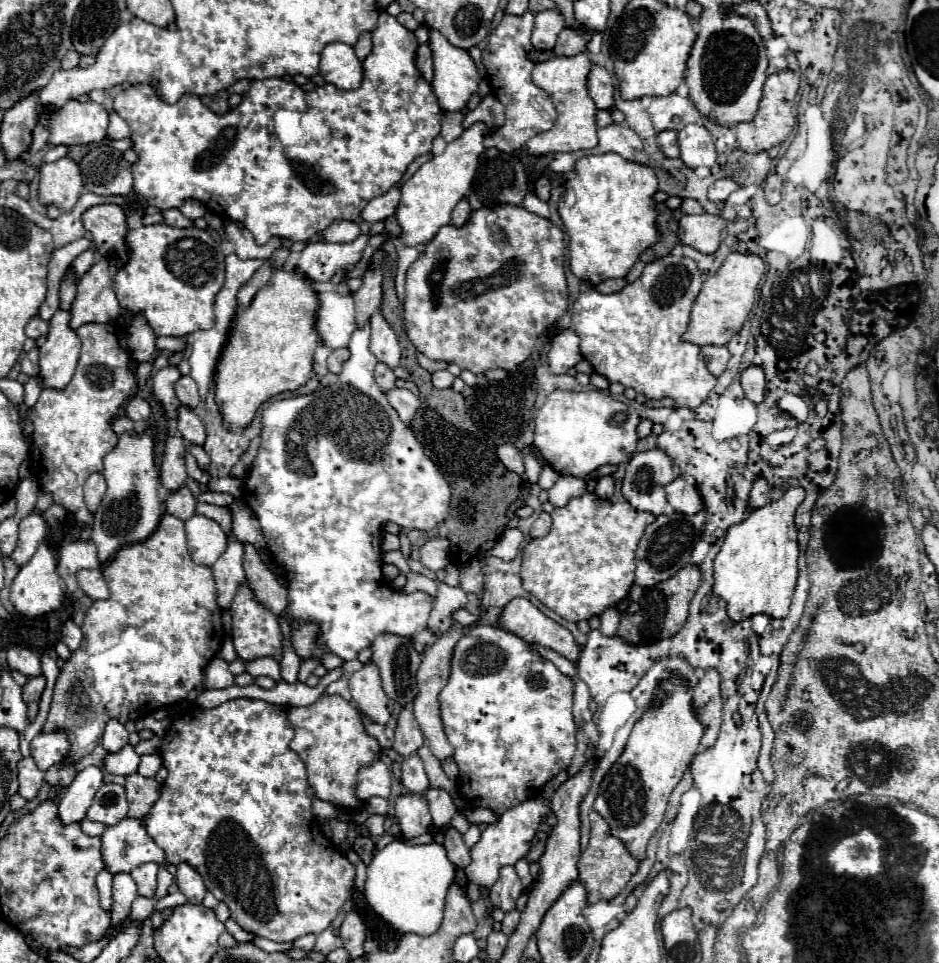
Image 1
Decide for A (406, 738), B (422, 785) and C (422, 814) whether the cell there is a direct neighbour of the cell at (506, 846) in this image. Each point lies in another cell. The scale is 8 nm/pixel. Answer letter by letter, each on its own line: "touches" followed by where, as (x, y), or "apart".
A: apart
B: apart
C: apart

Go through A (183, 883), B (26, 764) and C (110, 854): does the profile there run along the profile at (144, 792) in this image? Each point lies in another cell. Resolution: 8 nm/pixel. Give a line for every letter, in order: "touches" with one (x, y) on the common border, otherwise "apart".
A: apart
B: apart
C: touches (133, 817)

